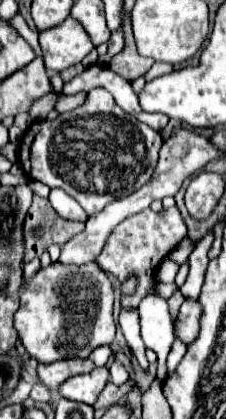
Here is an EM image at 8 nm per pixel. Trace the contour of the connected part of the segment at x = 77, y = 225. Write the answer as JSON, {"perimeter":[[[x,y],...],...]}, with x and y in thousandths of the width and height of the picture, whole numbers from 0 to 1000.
{"perimeter":[[[146,465],[137,499],[102,532],[102,570],[111,570],[111,609],[102,628],[128,628],[155,613],[181,613],[217,585],[296,580],[323,561],[367,551],[376,532],[296,527],[243,508],[217,475]]]}

